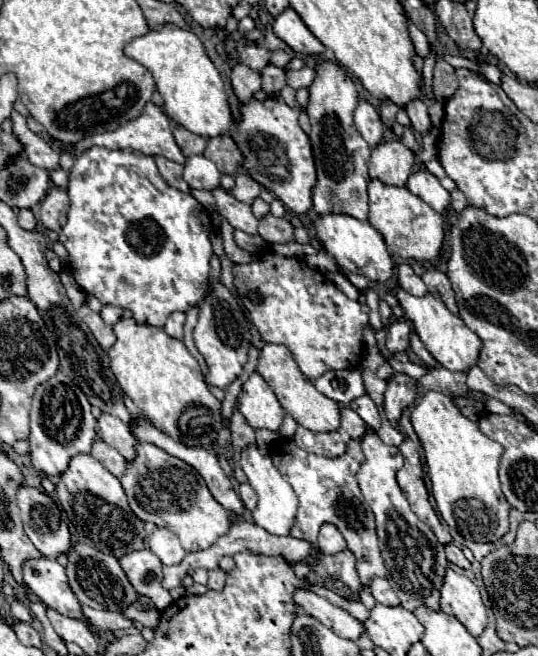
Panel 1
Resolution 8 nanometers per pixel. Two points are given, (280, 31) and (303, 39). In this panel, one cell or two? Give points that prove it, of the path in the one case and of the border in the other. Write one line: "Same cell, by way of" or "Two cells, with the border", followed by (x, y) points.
Same cell, by way of (292, 31)

